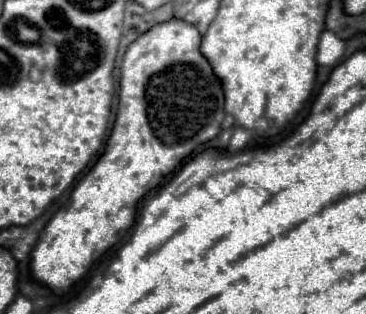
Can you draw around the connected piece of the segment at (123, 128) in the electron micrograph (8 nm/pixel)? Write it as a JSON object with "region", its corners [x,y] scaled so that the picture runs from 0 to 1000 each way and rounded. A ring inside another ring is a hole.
{"region":[[[489,57],[423,76],[352,140],[331,204],[325,350],[309,420],[287,465],[287,490],[265,510],[243,554],[216,573],[216,586],[194,611],[189,643],[139,694],[96,796],[85,803],[90,879],[107,898],[128,904],[145,930],[178,930],[199,911],[199,898],[221,892],[243,866],[243,847],[320,777],[325,745],[358,726],[374,643],[402,611],[423,605],[451,573],[451,561],[478,548],[500,503],[511,503],[544,459],[571,452],[604,420],[604,389],[615,376],[609,274],[587,242],[571,191],[549,172],[544,146],[549,102],[538,96],[538,83]]]}

